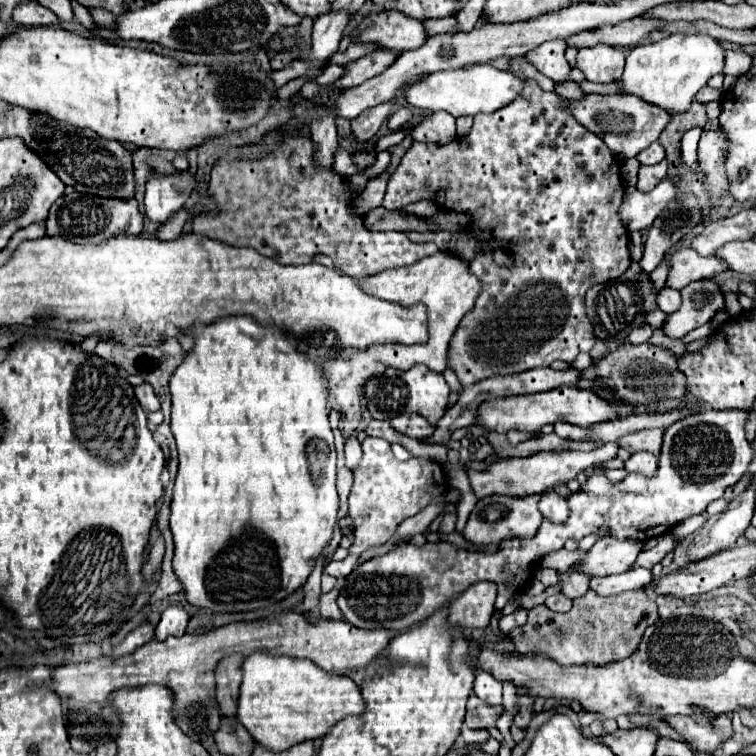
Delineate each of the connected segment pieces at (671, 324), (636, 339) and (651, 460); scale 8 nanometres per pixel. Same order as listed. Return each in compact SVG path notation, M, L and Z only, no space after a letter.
M697 280L685 286L681 296L681 308L669 314L663 326L671 338L683 338L697 326L707 324L725 306L725 292L715 280Z
M639 326L631 332L631 336L627 338L627 342L633 342L633 344L641 344L641 342L647 342L649 338L653 336L653 328L651 326Z
M637 452L625 462L625 470L629 474L635 472L635 474L643 474L643 476L653 476L657 472L657 456Z

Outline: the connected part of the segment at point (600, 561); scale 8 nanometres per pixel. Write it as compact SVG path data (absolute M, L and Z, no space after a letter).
M613 536L601 538L581 560L579 572L587 572L589 576L621 574L635 564L641 550L643 544L639 540L619 540Z

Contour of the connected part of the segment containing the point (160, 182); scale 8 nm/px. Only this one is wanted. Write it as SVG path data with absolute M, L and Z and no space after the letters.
M189 172L185 174L149 174L145 192L145 216L155 224L165 224L177 210L183 208L189 198L195 180Z

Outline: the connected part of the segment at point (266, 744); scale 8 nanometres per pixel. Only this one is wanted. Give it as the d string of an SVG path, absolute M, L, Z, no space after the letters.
M257 652L243 660L241 672L243 672L243 682L237 702L237 720L247 728L253 740L267 750L279 752L305 740L323 738L339 720L343 720L345 716L357 716L361 710L365 710L365 700L361 698L361 692L351 678L327 674L313 662Z

